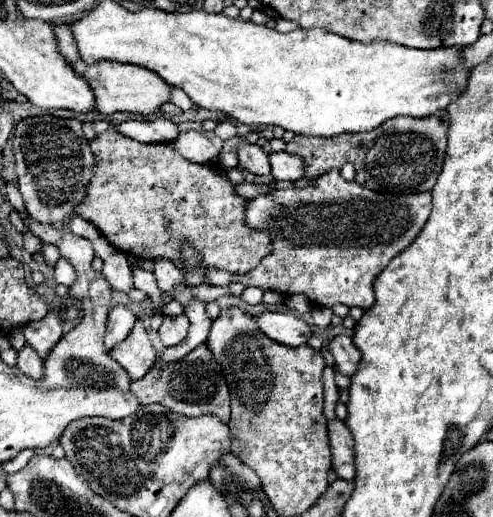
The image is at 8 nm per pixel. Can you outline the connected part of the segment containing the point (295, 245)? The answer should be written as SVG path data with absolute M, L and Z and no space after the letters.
M332 169L324 173L312 187L278 189L248 203L246 223L256 229L268 229L274 245L274 253L262 259L256 269L246 275L234 275L220 269L204 269L194 247L190 247L190 243L184 243L184 273L202 269L206 271L206 281L210 285L226 287L238 281L246 287L254 285L264 291L278 291L282 295L302 293L314 305L322 307L344 303L348 307L368 309L376 303L376 277L416 239L416 235L426 225L430 211L430 191L384 195L362 187L356 181L346 181L342 179L338 169Z

